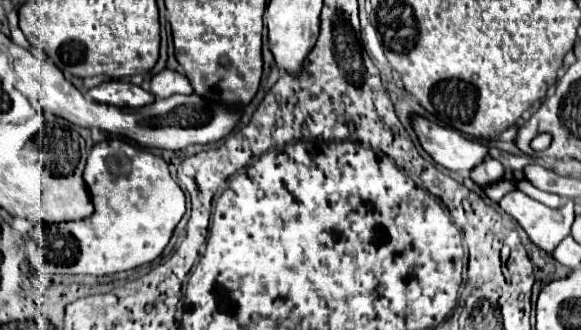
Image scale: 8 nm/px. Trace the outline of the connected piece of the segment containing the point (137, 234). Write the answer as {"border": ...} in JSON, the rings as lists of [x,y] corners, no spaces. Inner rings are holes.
{"border":[[[110,137],[102,143],[96,143],[88,155],[88,163],[84,169],[84,181],[88,185],[94,213],[76,225],[36,225],[32,229],[32,241],[36,243],[40,255],[38,259],[28,257],[28,263],[40,275],[114,275],[144,263],[154,261],[164,247],[168,245],[178,221],[184,215],[184,193],[178,183],[172,179],[168,165],[162,157],[136,149],[124,139]]]}

